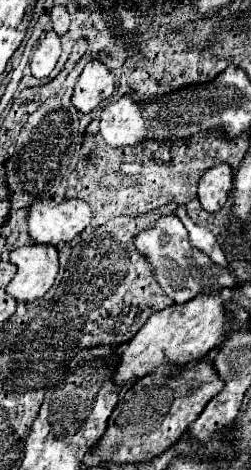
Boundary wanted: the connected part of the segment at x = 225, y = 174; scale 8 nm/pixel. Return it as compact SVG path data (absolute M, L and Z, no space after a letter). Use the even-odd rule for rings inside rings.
M219 164L201 176L197 198L207 212L219 212L229 196L233 172L229 164Z

